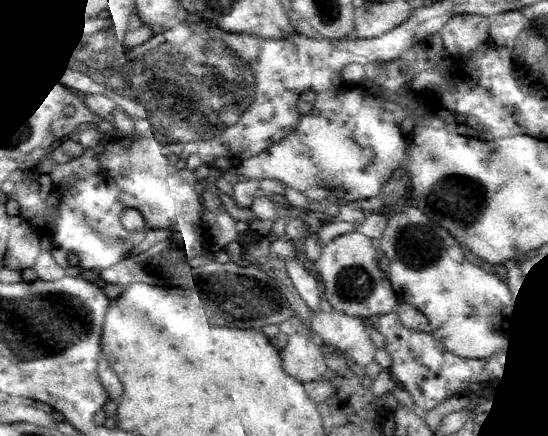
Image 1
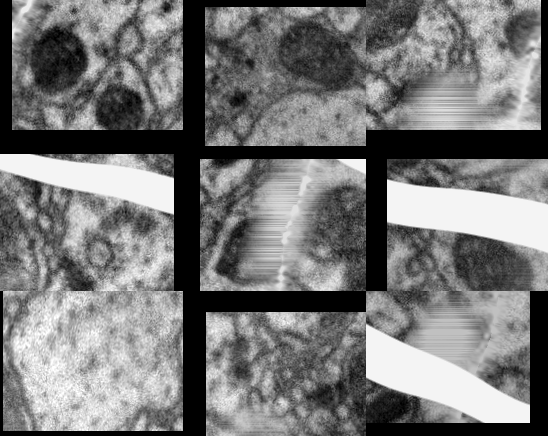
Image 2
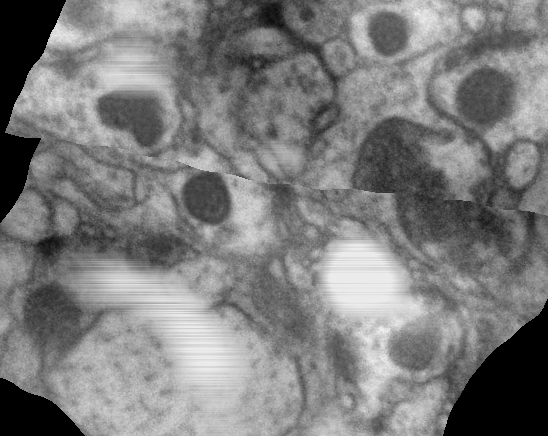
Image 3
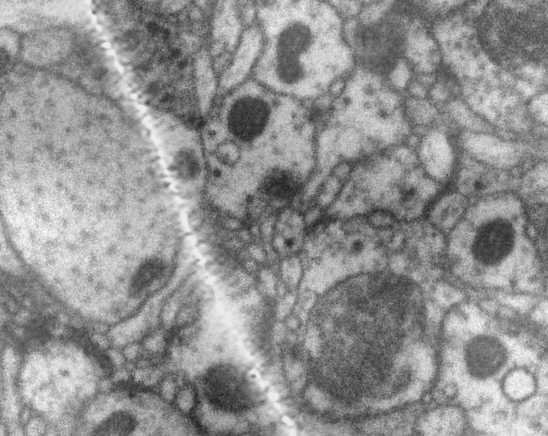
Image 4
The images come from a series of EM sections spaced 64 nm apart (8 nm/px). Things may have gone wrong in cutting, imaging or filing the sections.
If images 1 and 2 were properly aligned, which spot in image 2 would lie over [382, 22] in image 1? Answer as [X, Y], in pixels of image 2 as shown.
[392, 312]

